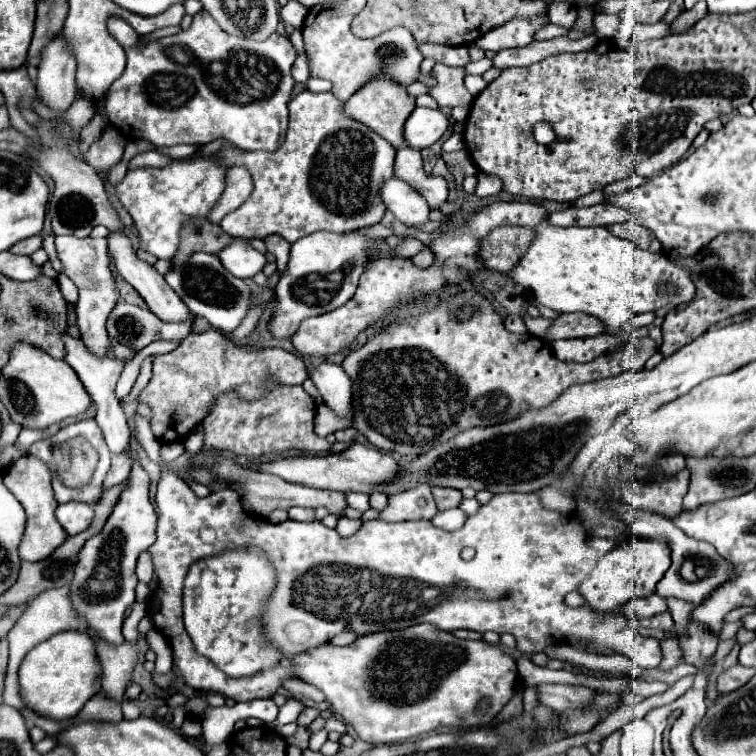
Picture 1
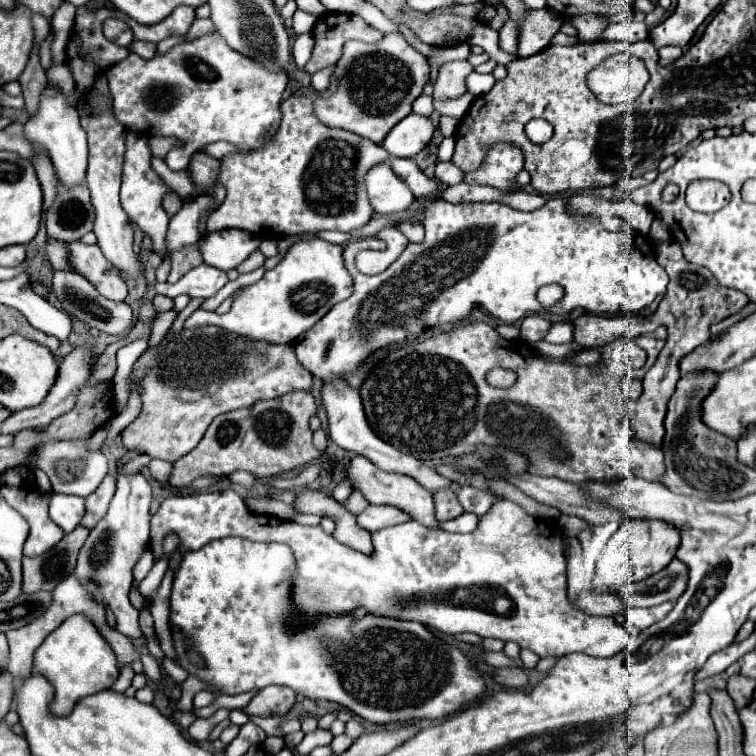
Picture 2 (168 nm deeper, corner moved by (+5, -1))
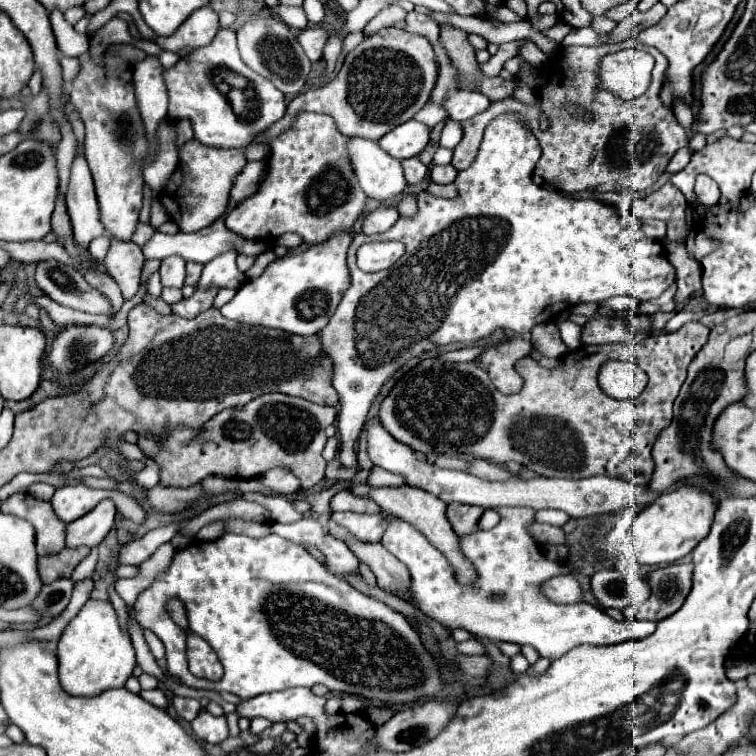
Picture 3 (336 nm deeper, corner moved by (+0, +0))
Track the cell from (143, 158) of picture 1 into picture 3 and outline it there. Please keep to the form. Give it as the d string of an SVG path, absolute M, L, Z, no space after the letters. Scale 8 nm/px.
M299 114L287 134L281 134L271 146L269 156L269 172L265 180L261 182L257 194L243 200L237 208L233 208L225 224L231 232L239 234L247 240L265 240L265 238L279 238L281 234L293 232L303 238L305 244L321 244L325 242L333 232L347 230L353 226L353 222L361 216L367 196L363 194L359 182L355 180L355 174L351 170L349 158L347 158L347 136L343 136L331 116L321 114Z

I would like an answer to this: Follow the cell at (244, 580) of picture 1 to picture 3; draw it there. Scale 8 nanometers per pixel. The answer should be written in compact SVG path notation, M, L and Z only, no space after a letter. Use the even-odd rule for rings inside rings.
M225 534L219 540L201 540L177 550L169 568L139 594L133 614L141 628L151 630L165 644L167 672L189 688L231 692L249 700L265 692L287 690L293 686L311 688L315 684L325 684L331 692L349 692L363 698L377 698L387 704L407 704L431 698L443 688L437 662L425 650L417 630L411 628L403 614L367 594L361 594L345 580L327 572L325 566L321 566L303 546L279 536L249 538L243 534ZM171 596L185 602L189 618L187 630L175 626L165 610ZM189 632L209 642L219 656L219 662L225 668L225 676L219 682L197 678L189 672L185 656Z

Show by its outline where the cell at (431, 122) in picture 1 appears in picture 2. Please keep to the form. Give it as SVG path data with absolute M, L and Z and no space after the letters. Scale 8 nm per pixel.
M410 113L386 135L382 147L386 147L386 151L390 151L394 157L414 157L430 143L432 135L434 125L430 117Z

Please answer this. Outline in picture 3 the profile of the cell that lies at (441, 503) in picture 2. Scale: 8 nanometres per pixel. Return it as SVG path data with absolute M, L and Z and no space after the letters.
M449 504L447 506L447 518L457 532L457 536L469 536L479 530L479 520L483 516L485 508L481 506L467 506L467 504Z

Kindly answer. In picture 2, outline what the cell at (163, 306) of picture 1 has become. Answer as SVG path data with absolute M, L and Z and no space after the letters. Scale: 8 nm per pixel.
M112 111L92 113L90 117L80 119L82 127L88 133L88 171L86 171L86 185L92 195L92 205L96 209L96 221L94 221L94 233L98 237L98 247L102 249L104 257L118 267L120 273L126 277L140 277L142 267L138 255L132 251L132 225L126 215L126 211L120 205L118 191L120 191L120 175L122 175L122 163L124 163L124 151L126 151L126 129L114 119Z

